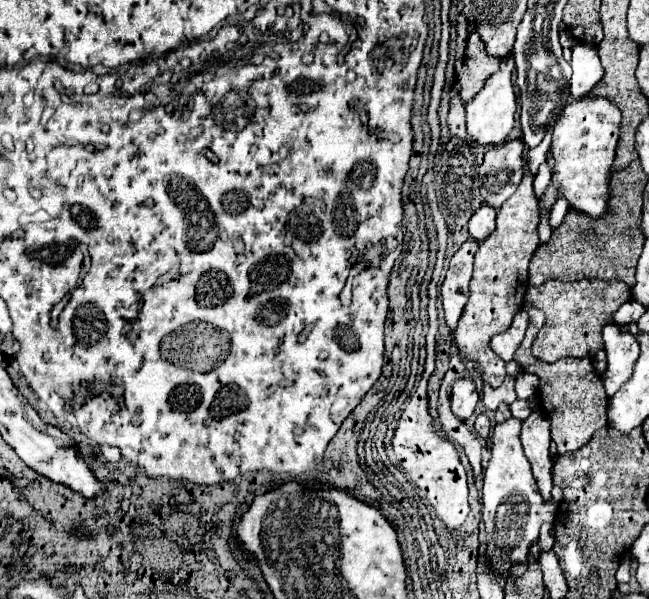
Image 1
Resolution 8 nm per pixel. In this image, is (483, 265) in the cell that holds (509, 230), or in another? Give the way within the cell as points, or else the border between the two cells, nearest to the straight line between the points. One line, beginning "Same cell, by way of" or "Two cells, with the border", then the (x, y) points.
Same cell, by way of (490, 245)

